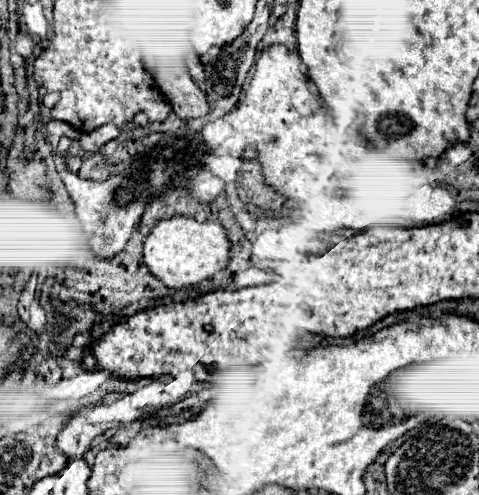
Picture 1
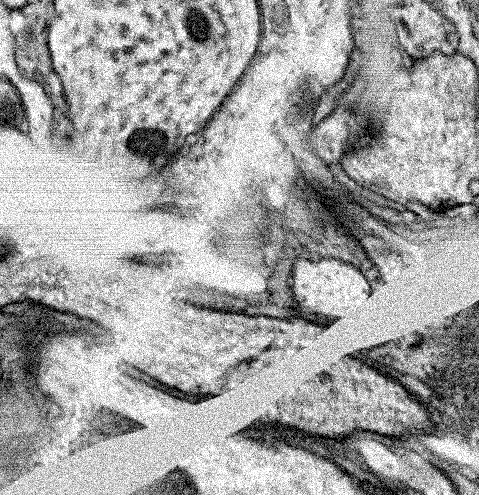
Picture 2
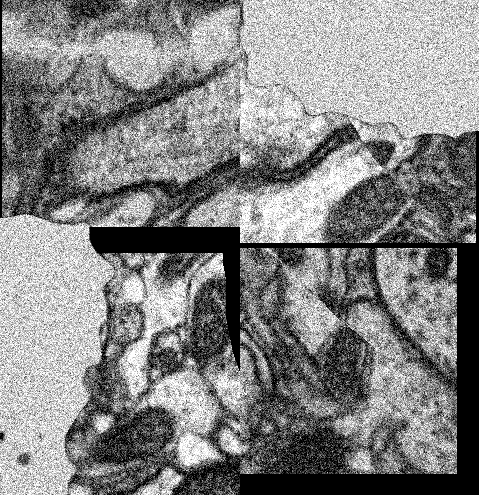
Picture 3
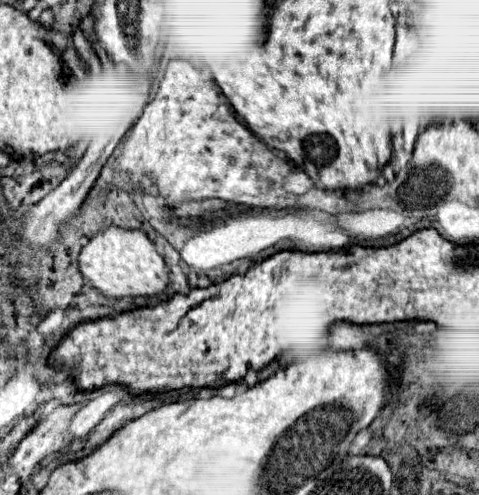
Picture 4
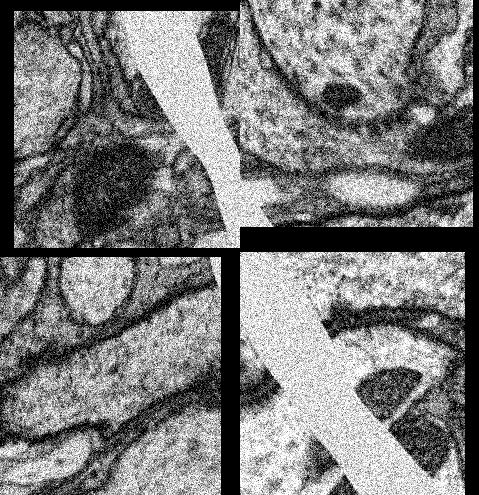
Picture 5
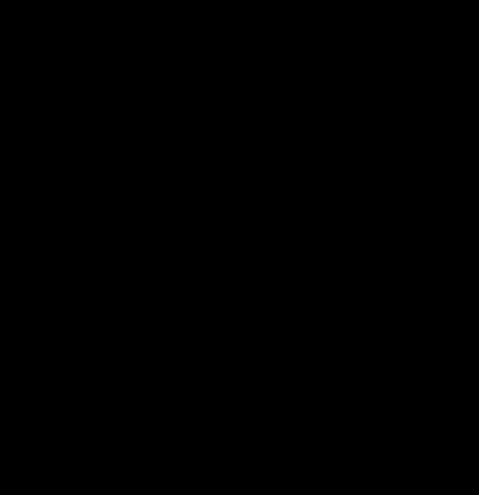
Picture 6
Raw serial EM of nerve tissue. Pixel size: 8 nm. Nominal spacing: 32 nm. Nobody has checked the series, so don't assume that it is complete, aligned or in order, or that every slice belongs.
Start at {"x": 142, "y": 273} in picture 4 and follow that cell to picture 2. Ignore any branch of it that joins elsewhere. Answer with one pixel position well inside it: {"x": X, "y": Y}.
{"x": 337, "y": 289}

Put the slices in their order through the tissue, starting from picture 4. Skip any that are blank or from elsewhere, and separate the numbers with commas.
4, 2, 1, 3, 5

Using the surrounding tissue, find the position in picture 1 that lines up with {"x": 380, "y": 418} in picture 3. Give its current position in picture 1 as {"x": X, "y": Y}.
{"x": 252, "y": 129}

